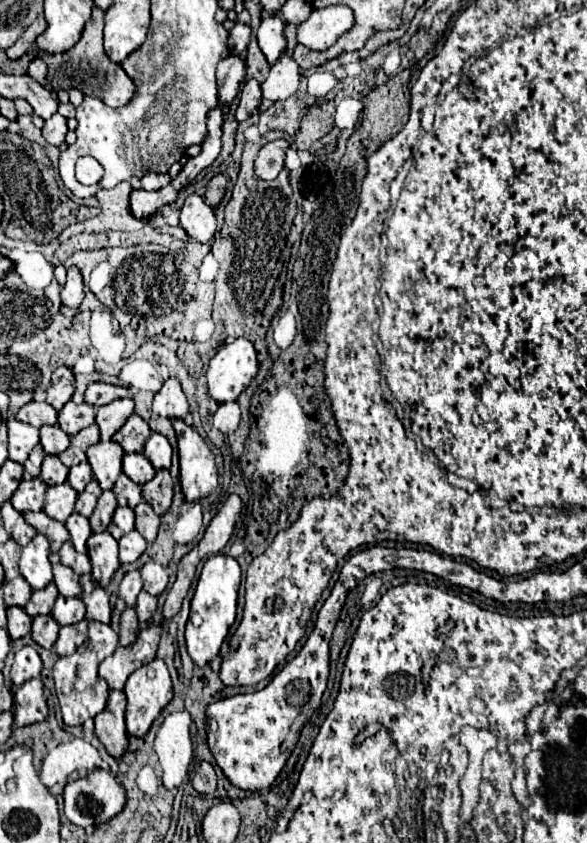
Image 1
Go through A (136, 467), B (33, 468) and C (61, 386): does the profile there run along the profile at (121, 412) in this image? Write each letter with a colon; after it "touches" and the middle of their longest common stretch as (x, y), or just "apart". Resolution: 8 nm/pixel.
A: apart
B: apart
C: apart

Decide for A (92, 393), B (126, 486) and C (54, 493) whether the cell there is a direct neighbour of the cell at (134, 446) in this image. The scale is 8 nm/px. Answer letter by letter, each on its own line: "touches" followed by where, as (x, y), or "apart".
A: apart
B: apart
C: apart

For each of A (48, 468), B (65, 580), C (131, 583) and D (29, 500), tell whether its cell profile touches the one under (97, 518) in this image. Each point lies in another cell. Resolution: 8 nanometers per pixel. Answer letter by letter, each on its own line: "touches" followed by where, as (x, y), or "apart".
A: apart
B: apart
C: apart
D: apart

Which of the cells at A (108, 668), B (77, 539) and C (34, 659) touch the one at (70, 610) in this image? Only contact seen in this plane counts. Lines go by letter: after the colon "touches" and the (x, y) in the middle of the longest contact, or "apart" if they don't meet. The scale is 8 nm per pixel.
A: apart
B: apart
C: apart

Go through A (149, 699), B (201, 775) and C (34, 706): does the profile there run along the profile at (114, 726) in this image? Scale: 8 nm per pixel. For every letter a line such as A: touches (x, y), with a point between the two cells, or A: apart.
A: touches (124, 713)
B: apart
C: apart

